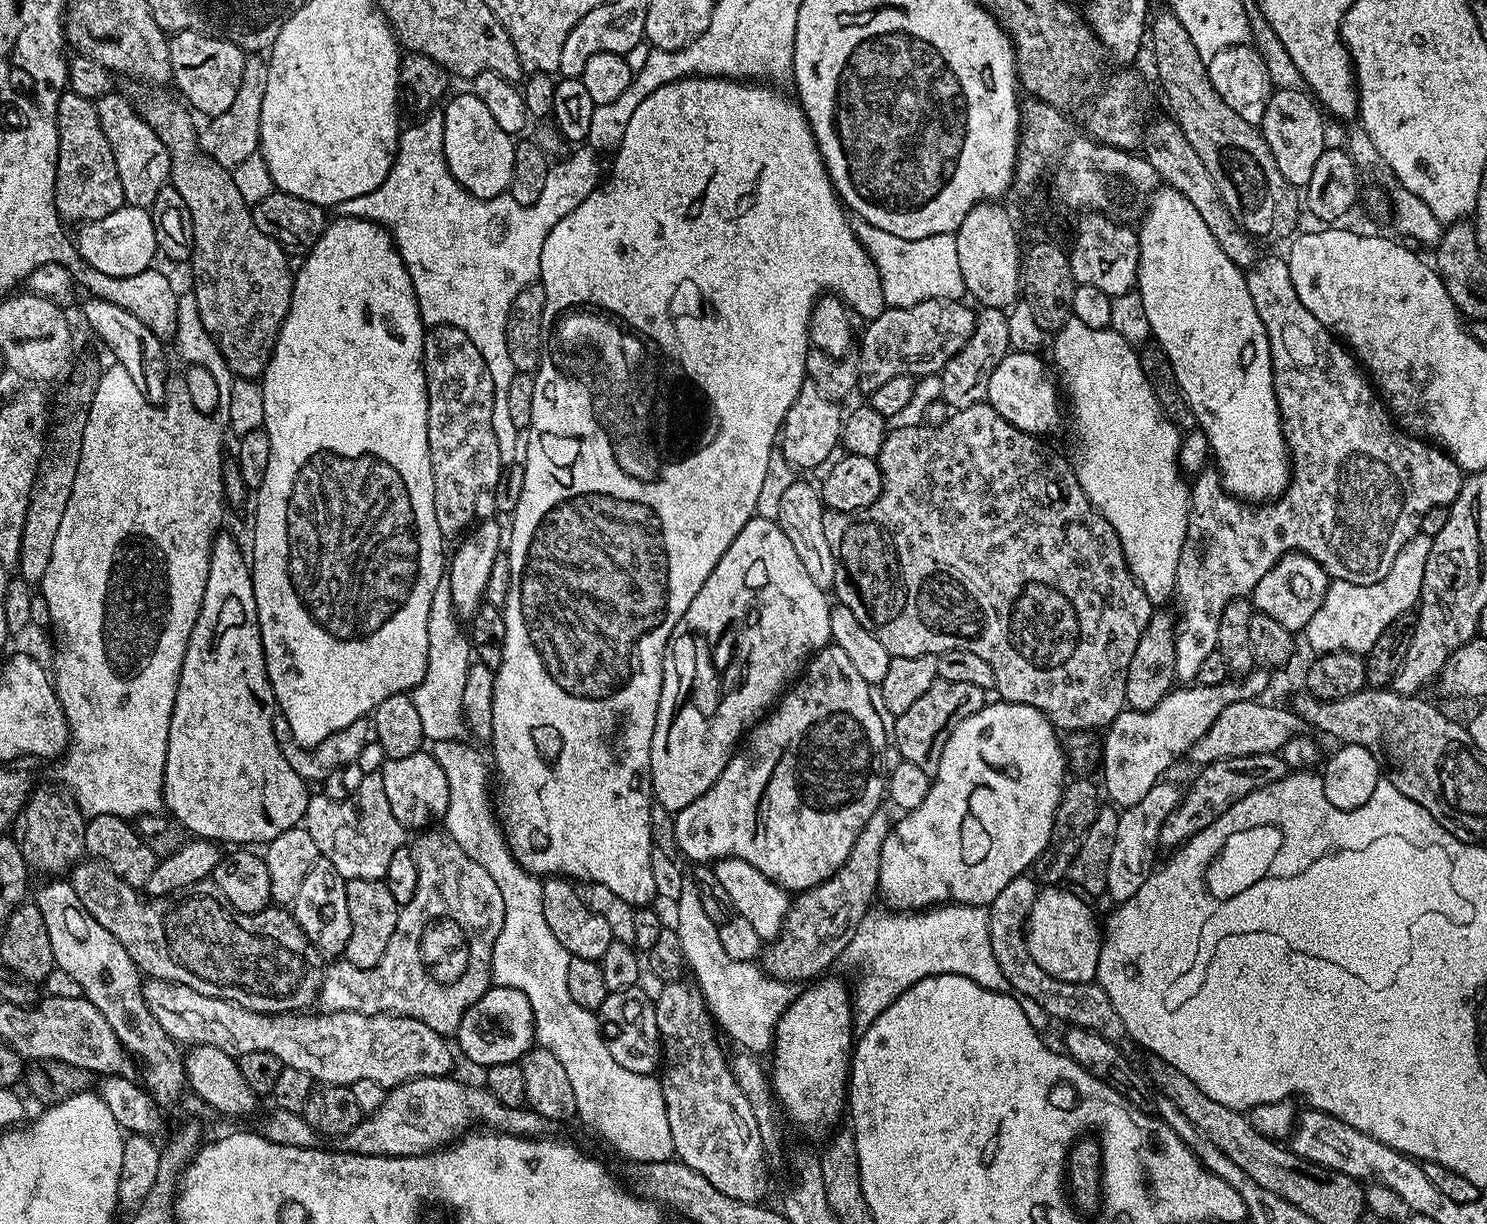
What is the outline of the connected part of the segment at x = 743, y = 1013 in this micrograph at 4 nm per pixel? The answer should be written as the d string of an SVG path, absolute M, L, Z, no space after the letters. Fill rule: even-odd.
M684 879L682 894L674 901L674 908L674 927L678 942L682 942L686 968L689 973L692 971L696 975L694 984L704 995L708 1011L718 1021L722 1032L724 1027L725 1034L733 1036L741 1049L753 1054L767 1053L776 1039L776 1024L780 1015L794 999L793 985L786 980L775 980L751 960L738 962L730 958L726 950L722 950L720 929L717 924L710 922L710 918L706 918L706 910L702 910L702 898L698 894L695 879Z

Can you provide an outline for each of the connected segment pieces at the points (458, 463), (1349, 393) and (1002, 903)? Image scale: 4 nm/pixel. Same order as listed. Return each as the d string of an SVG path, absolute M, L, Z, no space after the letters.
M437 324L425 331L424 377L428 391L428 445L434 470L434 518L438 518L438 530L444 537L459 537L477 522L497 515L494 490L498 486L502 465L498 438L494 438L494 378L490 378L486 358L478 354L478 346L474 346L462 330L449 324Z
M1261 255L1256 263L1246 272L1248 278L1248 289L1250 298L1254 298L1254 310L1258 310L1258 318L1262 318L1262 326L1266 326L1266 334L1270 342L1270 358L1272 359L1272 373L1274 374L1274 394L1278 398L1278 410L1280 411L1280 421L1284 431L1284 440L1288 443L1288 455L1292 465L1292 479L1288 481L1288 489L1281 496L1277 496L1271 502L1261 503L1259 506L1252 507L1247 503L1241 502L1236 497L1226 491L1220 482L1220 473L1215 467L1205 467L1204 471L1195 477L1196 485L1193 483L1188 497L1188 529L1186 538L1182 546L1182 554L1178 558L1178 574L1176 575L1175 595L1180 596L1180 614L1175 621L1176 630L1176 668L1175 679L1180 682L1195 681L1198 669L1202 667L1202 662L1211 652L1216 651L1218 642L1218 622L1225 606L1231 600L1251 597L1254 586L1262 582L1269 572L1287 552L1301 552L1314 562L1318 562L1326 570L1326 574L1332 580L1345 580L1355 584L1373 584L1386 574L1390 574L1390 566L1394 566L1394 558L1398 558L1398 550L1406 546L1406 542L1420 531L1420 523L1423 515L1436 505L1451 505L1453 498L1458 494L1462 486L1464 476L1455 460L1448 455L1447 451L1425 442L1403 430L1394 423L1387 407L1382 403L1381 397L1374 394L1373 385L1369 377L1362 371L1355 355L1337 337L1333 336L1327 328L1302 306L1302 298L1298 298L1298 290L1294 290L1294 282L1290 282L1290 270L1288 269L1287 259L1276 256Z
M1025 874L1014 878L1014 882L1010 882L1004 887L998 893L998 898L994 898L994 902L987 905L988 917L990 918L990 946L994 949L994 958L998 958L998 966L1002 966L1002 974L1006 974L1006 982L1008 983L1009 989L1013 993L1038 1002L1038 1006L1042 1006L1042 1010L1046 1010L1046 1014L1053 1021L1069 1020L1067 1022L1069 1025L1094 1031L1104 1039L1115 1042L1122 1041L1121 1039L1125 1039L1126 1036L1124 1023L1122 1022L1122 1018L1118 1018L1116 1004L1110 1002L1110 998L1106 998L1106 990L1102 990L1100 985L1095 982L1090 984L1062 982L1058 978L1046 974L1046 970L1042 970L1042 966L1038 966L1038 962L1030 956L1026 929L1028 927L1028 915L1034 906L1034 898L1036 897L1037 891L1037 881L1031 875Z

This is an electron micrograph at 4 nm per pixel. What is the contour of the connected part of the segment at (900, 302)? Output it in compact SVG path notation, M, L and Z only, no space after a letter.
M859 218L852 220L852 229L876 264L887 307L913 307L930 299L959 301L965 295L953 233L934 234L917 240L898 238L898 234L886 234L886 230L878 230L878 226Z

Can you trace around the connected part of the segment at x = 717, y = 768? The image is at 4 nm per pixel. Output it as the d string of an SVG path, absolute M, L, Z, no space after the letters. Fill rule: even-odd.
M757 514L750 522L746 522L746 526L742 526L738 538L734 538L734 542L730 542L730 550L726 550L726 554L722 554L722 558L718 558L718 566L714 566L714 570L710 570L710 578L706 578L706 582L702 582L702 590L698 590L694 602L690 602L682 621L683 626L675 628L672 631L672 637L668 639L668 650L664 654L664 677L662 678L662 694L658 702L658 718L650 746L652 795L659 807L661 804L669 814L675 814L686 806L690 806L690 802L694 802L702 794L706 794L706 790L710 790L710 786L714 786L714 782L720 777L722 770L726 770L726 766L731 762L738 745L745 739L746 734L751 733L752 729L768 715L770 709L784 695L789 685L805 671L808 661L817 652L828 647L832 638L830 634L832 604L830 596L829 600L828 596L829 593L825 589L819 588L810 579L810 573L807 572L806 566L802 566L802 558L798 558L798 550L794 550L790 538L786 538L786 534L775 519L767 520L763 514Z

